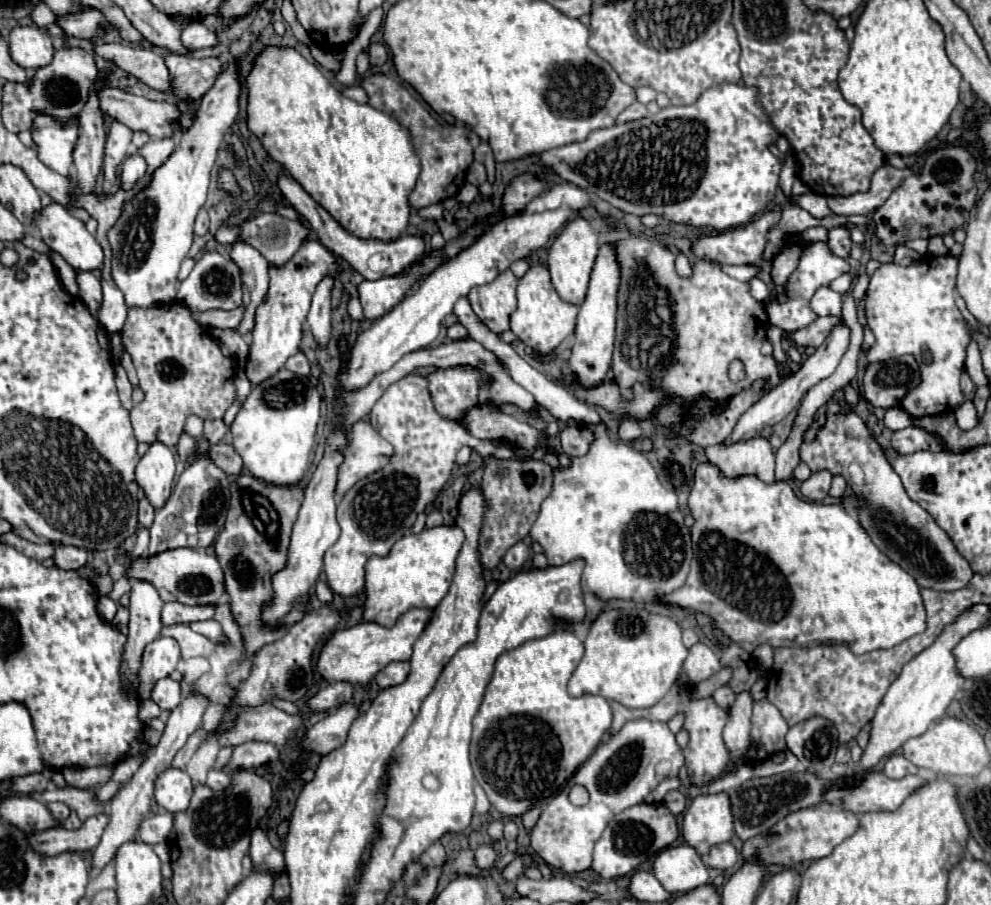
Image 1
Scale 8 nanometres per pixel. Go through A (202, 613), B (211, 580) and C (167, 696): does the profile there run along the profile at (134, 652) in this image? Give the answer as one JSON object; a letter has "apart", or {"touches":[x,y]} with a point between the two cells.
{"A":{"touches":[160,614]},"B":{"touches":[152,584]},"C":"apart"}

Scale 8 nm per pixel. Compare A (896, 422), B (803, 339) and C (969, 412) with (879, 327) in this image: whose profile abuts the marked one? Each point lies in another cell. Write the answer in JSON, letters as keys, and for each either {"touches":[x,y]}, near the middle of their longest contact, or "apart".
{"A":{"touches":[906,411]},"B":"apart","C":{"touches":[960,404]}}

